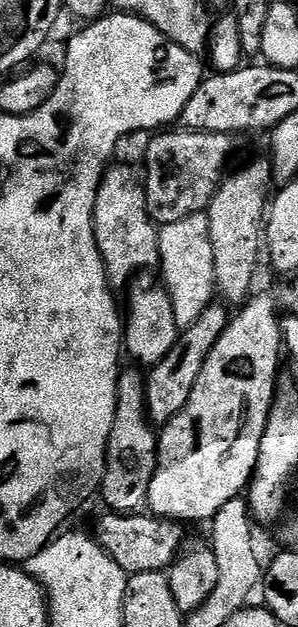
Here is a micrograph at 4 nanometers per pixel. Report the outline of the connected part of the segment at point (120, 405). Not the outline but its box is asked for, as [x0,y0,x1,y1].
[99,367,158,514]

